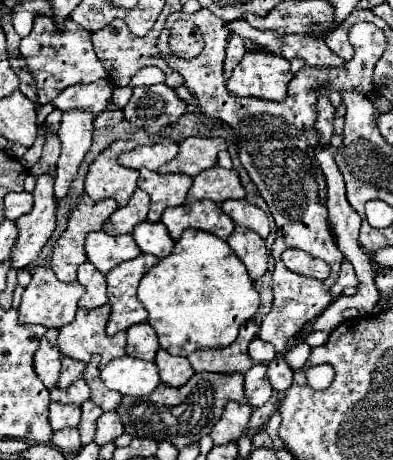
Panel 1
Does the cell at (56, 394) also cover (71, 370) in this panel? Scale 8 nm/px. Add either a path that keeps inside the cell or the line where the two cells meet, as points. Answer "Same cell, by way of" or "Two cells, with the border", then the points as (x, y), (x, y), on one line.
Two cells, with the border (58, 385), (60, 388), (67, 390), (67, 387), (70, 387), (73, 381), (83, 378)

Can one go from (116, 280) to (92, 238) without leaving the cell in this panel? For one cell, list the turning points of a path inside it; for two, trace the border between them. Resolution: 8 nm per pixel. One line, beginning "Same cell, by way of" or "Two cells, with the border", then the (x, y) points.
Two cells, with the border (106, 276), (113, 267), (116, 267), (119, 263), (136, 259), (142, 252)

